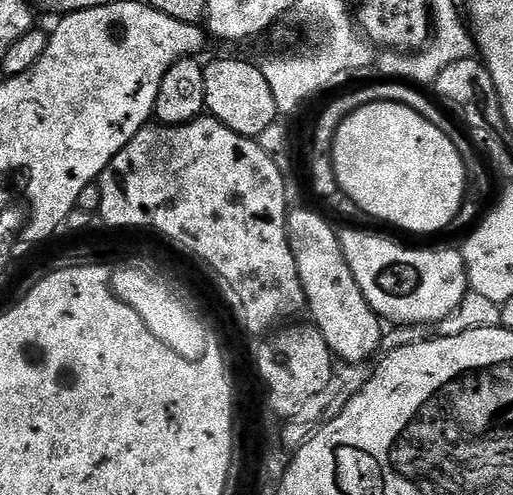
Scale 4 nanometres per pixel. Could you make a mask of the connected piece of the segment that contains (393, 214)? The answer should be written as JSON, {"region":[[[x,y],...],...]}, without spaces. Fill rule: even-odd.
{"region":[[[368,102],[366,106],[358,106],[355,112],[351,112],[346,118],[343,118],[337,126],[337,131],[333,137],[333,167],[335,176],[339,180],[339,188],[342,195],[347,199],[350,198],[359,209],[365,214],[370,214],[373,218],[378,218],[381,222],[386,222],[389,226],[398,226],[401,230],[410,230],[413,234],[437,234],[440,230],[449,230],[452,227],[455,216],[459,208],[466,201],[465,191],[469,184],[469,175],[465,173],[463,156],[459,148],[431,120],[419,116],[409,106],[404,106],[398,102]]]}

